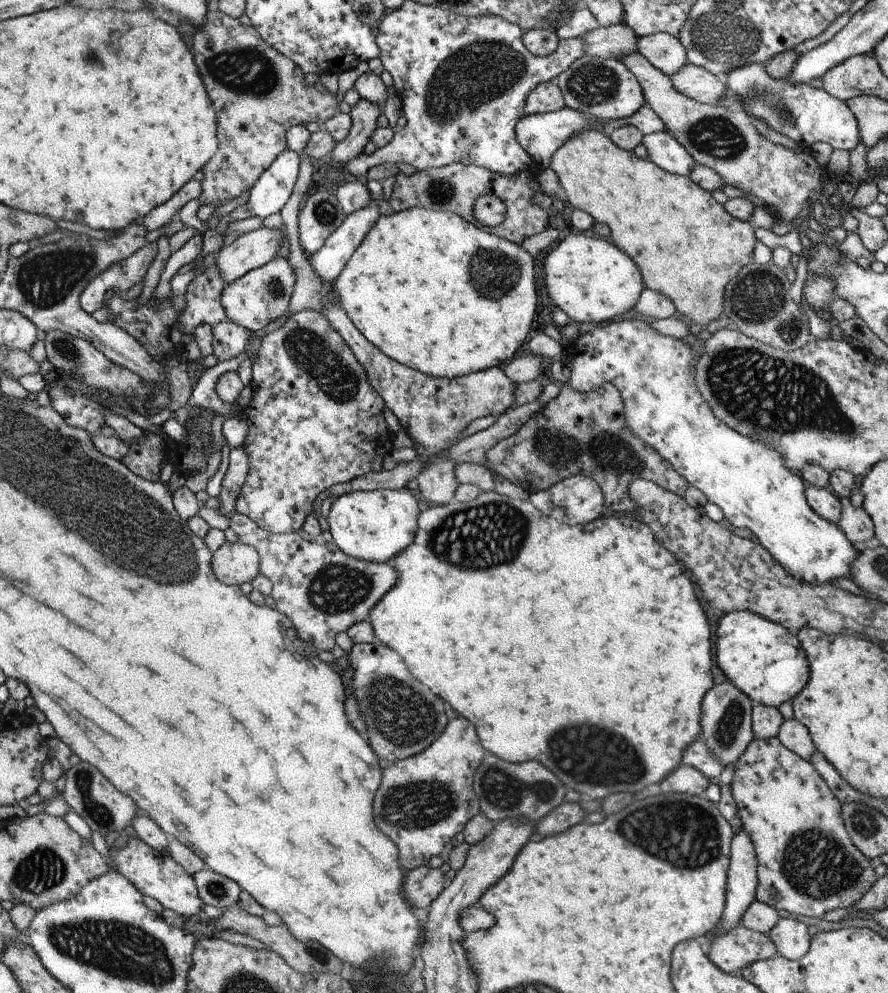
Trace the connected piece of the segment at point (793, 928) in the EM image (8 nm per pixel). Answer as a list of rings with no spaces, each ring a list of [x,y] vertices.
[[[779,917],[768,936],[776,945],[778,955],[797,961],[808,952],[811,936],[808,927],[794,918]]]

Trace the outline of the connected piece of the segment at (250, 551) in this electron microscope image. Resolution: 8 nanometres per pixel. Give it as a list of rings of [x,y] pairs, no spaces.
[[[226,541],[214,551],[213,573],[225,585],[251,582],[260,574],[260,553],[248,544]]]

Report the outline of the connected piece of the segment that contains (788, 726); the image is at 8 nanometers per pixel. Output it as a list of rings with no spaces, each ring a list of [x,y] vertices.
[[[795,718],[785,720],[779,728],[779,741],[800,758],[809,761],[815,750],[809,730]]]

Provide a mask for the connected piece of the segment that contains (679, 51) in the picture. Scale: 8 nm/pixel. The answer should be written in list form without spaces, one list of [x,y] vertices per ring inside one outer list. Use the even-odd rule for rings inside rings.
[[[668,33],[640,37],[637,52],[645,56],[650,64],[670,76],[688,64],[686,47],[678,37]]]

